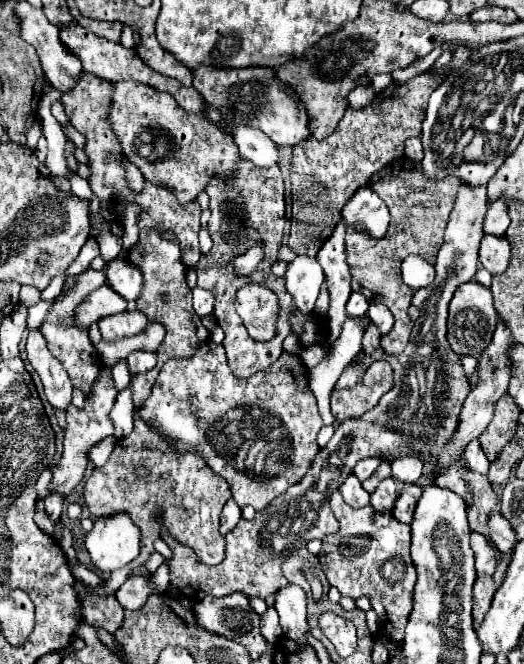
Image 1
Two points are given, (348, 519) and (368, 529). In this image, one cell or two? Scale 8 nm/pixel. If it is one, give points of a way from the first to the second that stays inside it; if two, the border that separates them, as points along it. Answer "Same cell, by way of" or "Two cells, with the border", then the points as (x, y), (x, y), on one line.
Same cell, by way of (358, 523)

